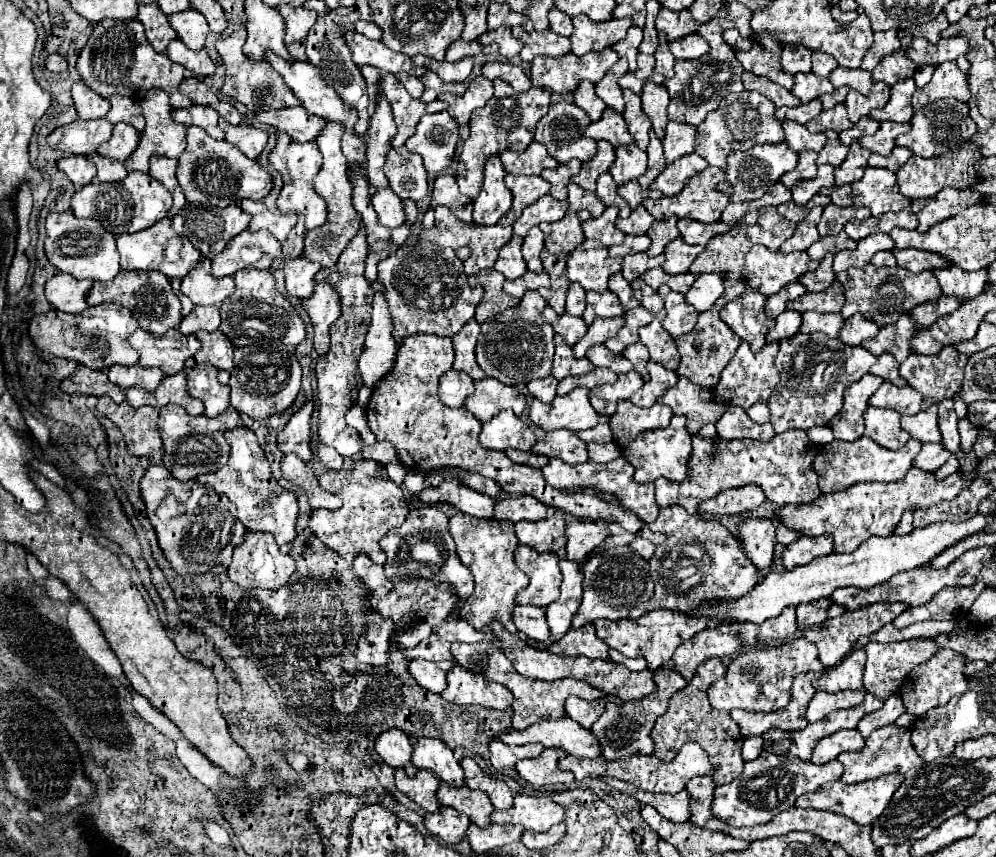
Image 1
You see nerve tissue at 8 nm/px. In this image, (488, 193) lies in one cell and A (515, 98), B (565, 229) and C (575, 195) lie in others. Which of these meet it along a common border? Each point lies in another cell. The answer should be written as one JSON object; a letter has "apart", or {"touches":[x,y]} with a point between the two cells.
{"A":{"touches":[482,174]},"B":"apart","C":"apart"}

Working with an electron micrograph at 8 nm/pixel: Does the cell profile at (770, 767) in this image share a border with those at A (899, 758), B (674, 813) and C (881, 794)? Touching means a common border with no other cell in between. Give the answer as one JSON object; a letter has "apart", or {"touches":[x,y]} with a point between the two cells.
{"A":{"touches":[842,767]},"B":"apart","C":{"touches":[814,790]}}

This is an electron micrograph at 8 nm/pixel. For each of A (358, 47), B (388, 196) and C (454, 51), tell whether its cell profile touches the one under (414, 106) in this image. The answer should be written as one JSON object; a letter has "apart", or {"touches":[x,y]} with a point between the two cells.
{"A":{"touches":[389,72]},"B":"apart","C":"apart"}

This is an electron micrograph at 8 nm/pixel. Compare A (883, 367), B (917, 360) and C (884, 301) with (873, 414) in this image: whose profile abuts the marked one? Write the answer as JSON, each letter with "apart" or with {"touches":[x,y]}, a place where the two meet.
{"A":"apart","B":"apart","C":"apart"}

